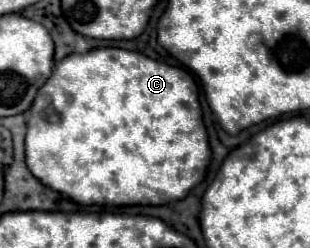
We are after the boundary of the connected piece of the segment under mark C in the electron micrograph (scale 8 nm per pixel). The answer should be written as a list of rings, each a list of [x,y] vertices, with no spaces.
[[[95,48],[85,54],[71,54],[63,58],[61,62],[55,64],[55,70],[47,84],[39,88],[35,102],[31,106],[29,122],[27,122],[27,138],[25,138],[25,148],[27,148],[27,168],[33,172],[35,178],[39,178],[45,186],[61,192],[63,196],[79,202],[79,204],[103,204],[103,206],[133,206],[133,204],[169,204],[173,200],[181,200],[189,194],[193,186],[197,186],[207,170],[211,150],[209,150],[209,140],[207,132],[201,120],[201,106],[197,100],[197,84],[189,72],[177,66],[169,66],[165,62],[157,62],[147,58],[145,54],[133,52],[133,50],[121,50],[121,48]]]

